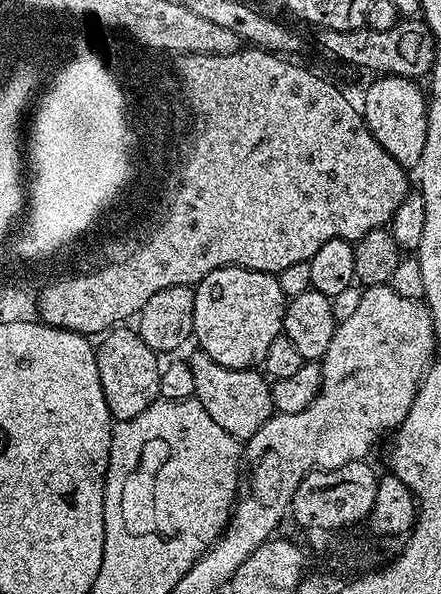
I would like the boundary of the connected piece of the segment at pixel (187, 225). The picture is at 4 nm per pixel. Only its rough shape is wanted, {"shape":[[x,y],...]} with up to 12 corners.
{"shape":[[194,53],[175,223],[40,290],[120,326],[225,265],[279,274],[411,192],[362,110],[296,60]]}

